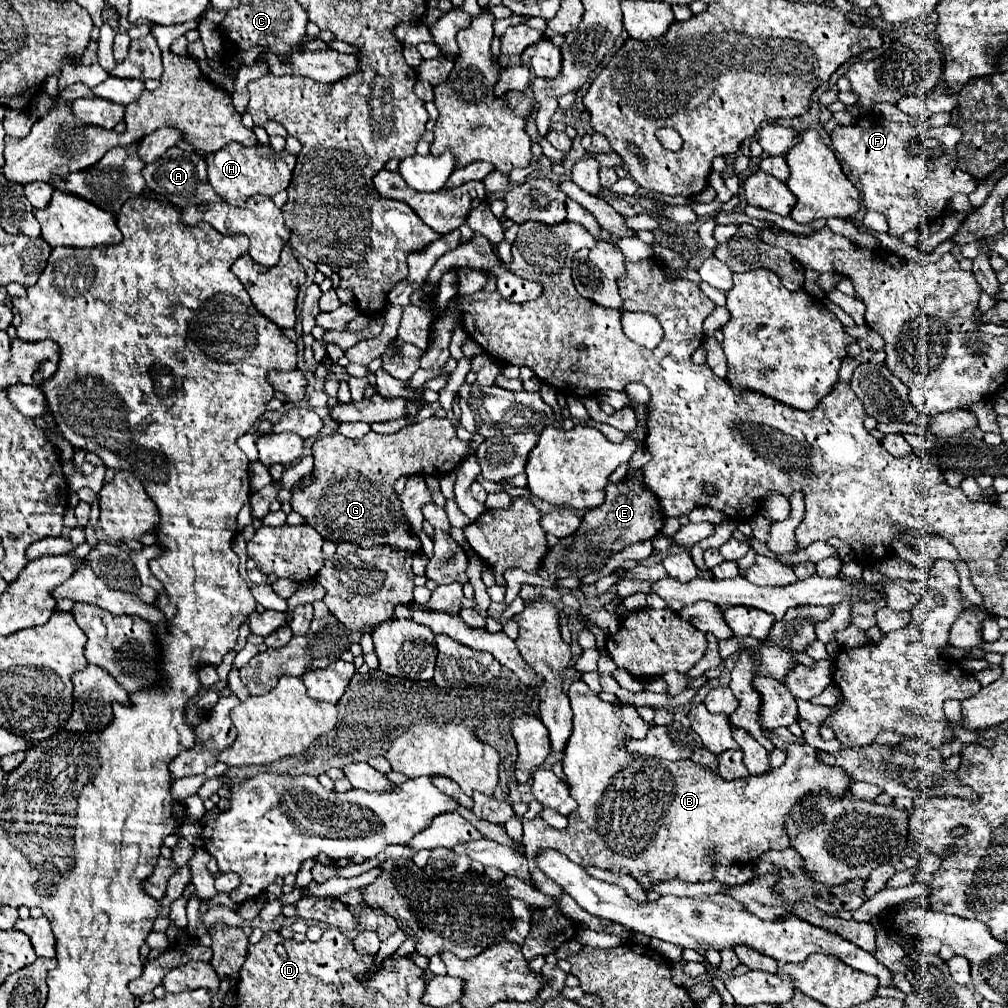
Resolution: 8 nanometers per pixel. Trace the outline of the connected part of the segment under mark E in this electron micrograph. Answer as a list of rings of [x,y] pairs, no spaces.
[[[624,479],[623,482],[609,482],[606,487],[606,497],[603,506],[591,508],[583,516],[583,524],[579,530],[567,538],[561,538],[555,546],[547,546],[547,554],[543,556],[539,574],[545,570],[547,574],[555,574],[557,578],[583,578],[589,572],[603,568],[609,558],[623,548],[651,540],[659,534],[663,524],[663,512],[655,494],[645,483]]]

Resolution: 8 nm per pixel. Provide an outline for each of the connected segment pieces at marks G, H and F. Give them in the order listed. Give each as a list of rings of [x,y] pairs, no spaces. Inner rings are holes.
[[[437,416],[409,424],[389,436],[369,432],[359,440],[351,440],[333,432],[313,444],[315,482],[305,490],[295,492],[291,506],[327,540],[355,542],[363,548],[387,544],[417,552],[421,550],[421,542],[409,534],[407,522],[403,520],[399,498],[393,490],[395,480],[409,474],[447,474],[471,454],[469,442],[457,438],[455,426],[447,418]]]
[[[235,142],[209,154],[205,158],[205,162],[207,162],[209,184],[225,202],[229,202],[233,206],[247,202],[247,198],[251,198],[255,194],[275,196],[277,192],[285,190],[289,186],[289,180],[291,180],[293,168],[295,168],[295,156],[289,154],[287,150],[275,152],[271,146],[261,146],[261,144],[245,148]]]
[[[863,116],[857,124],[837,126],[831,132],[831,142],[841,152],[851,176],[859,182],[865,208],[881,212],[887,218],[891,236],[903,236],[919,224],[941,218],[953,194],[971,194],[977,188],[971,174],[957,166],[955,146],[961,134],[951,124],[927,128],[925,124],[909,126]]]

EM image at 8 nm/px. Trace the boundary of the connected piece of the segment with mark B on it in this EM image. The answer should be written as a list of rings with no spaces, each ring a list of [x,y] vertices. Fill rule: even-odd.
[[[575,680],[569,688],[569,700],[571,700],[571,708],[573,708],[573,734],[567,742],[567,748],[565,748],[565,758],[563,758],[563,772],[567,776],[567,782],[569,782],[569,790],[571,790],[571,796],[573,800],[577,800],[577,810],[569,816],[569,826],[565,830],[557,830],[557,828],[549,828],[545,820],[541,818],[535,818],[535,820],[523,820],[523,844],[527,848],[527,858],[529,858],[529,870],[531,870],[531,878],[535,882],[535,886],[543,892],[543,894],[549,894],[553,898],[559,898],[563,894],[563,888],[559,884],[555,884],[553,880],[549,880],[535,864],[533,864],[533,856],[539,848],[555,848],[559,850],[561,854],[565,854],[569,860],[573,860],[575,864],[581,864],[581,866],[597,866],[597,868],[603,868],[603,870],[613,870],[613,872],[627,872],[631,874],[643,890],[649,890],[651,884],[655,882],[661,882],[661,880],[671,880],[671,878],[677,878],[677,880],[683,880],[683,882],[709,882],[713,880],[713,874],[711,874],[711,866],[715,862],[719,864],[751,864],[753,860],[757,860],[765,850],[785,850],[789,846],[789,838],[787,834],[783,834],[783,818],[787,818],[787,814],[791,812],[791,808],[795,806],[795,802],[799,802],[799,798],[805,798],[807,794],[817,794],[819,790],[827,790],[827,794],[831,794],[831,798],[845,798],[849,788],[851,788],[851,778],[847,778],[847,774],[843,774],[843,770],[839,770],[839,766],[827,766],[823,762],[819,762],[819,754],[821,750],[819,748],[813,748],[809,746],[807,742],[803,744],[791,744],[789,746],[789,752],[787,752],[787,760],[783,766],[775,768],[771,774],[759,774],[759,776],[747,776],[747,778],[739,778],[735,782],[725,782],[723,778],[719,778],[717,772],[713,772],[711,768],[707,766],[701,766],[693,760],[679,760],[677,764],[677,770],[647,770],[641,756],[639,754],[631,754],[623,748],[621,744],[621,738],[623,736],[635,736],[635,738],[643,738],[647,734],[647,730],[651,728],[649,722],[645,722],[637,708],[635,706],[621,706],[621,704],[607,704],[603,702],[597,694],[593,694],[589,690],[589,686],[581,680]]]

